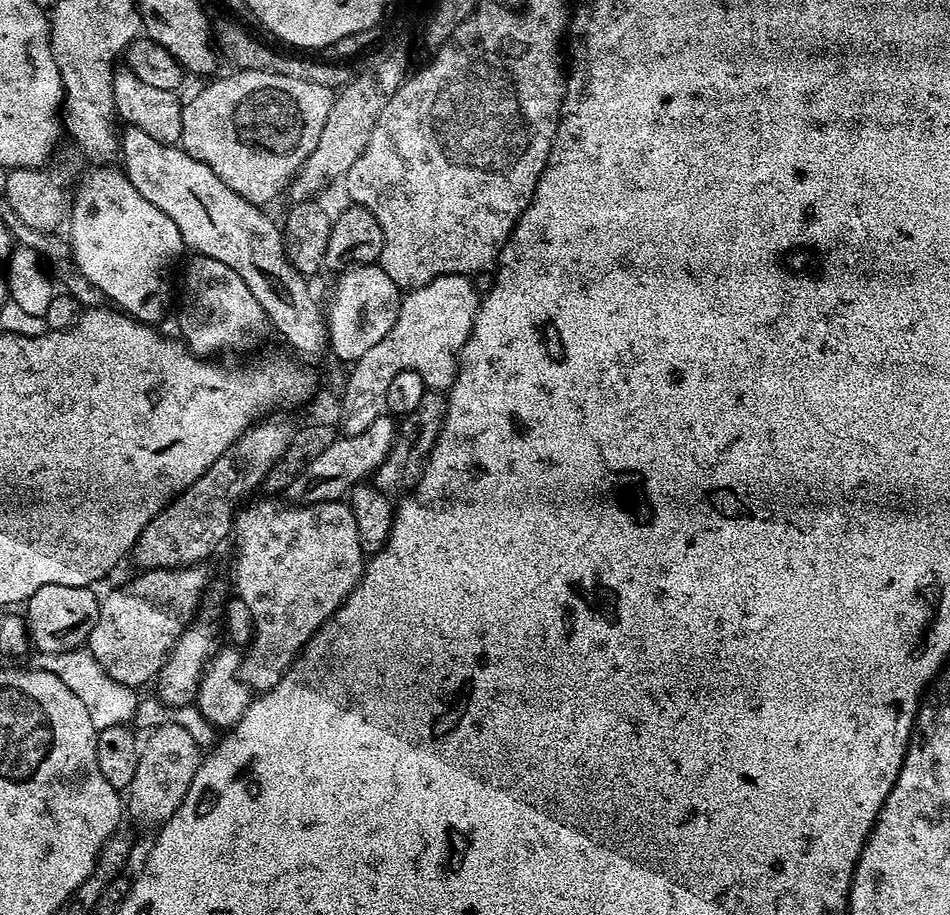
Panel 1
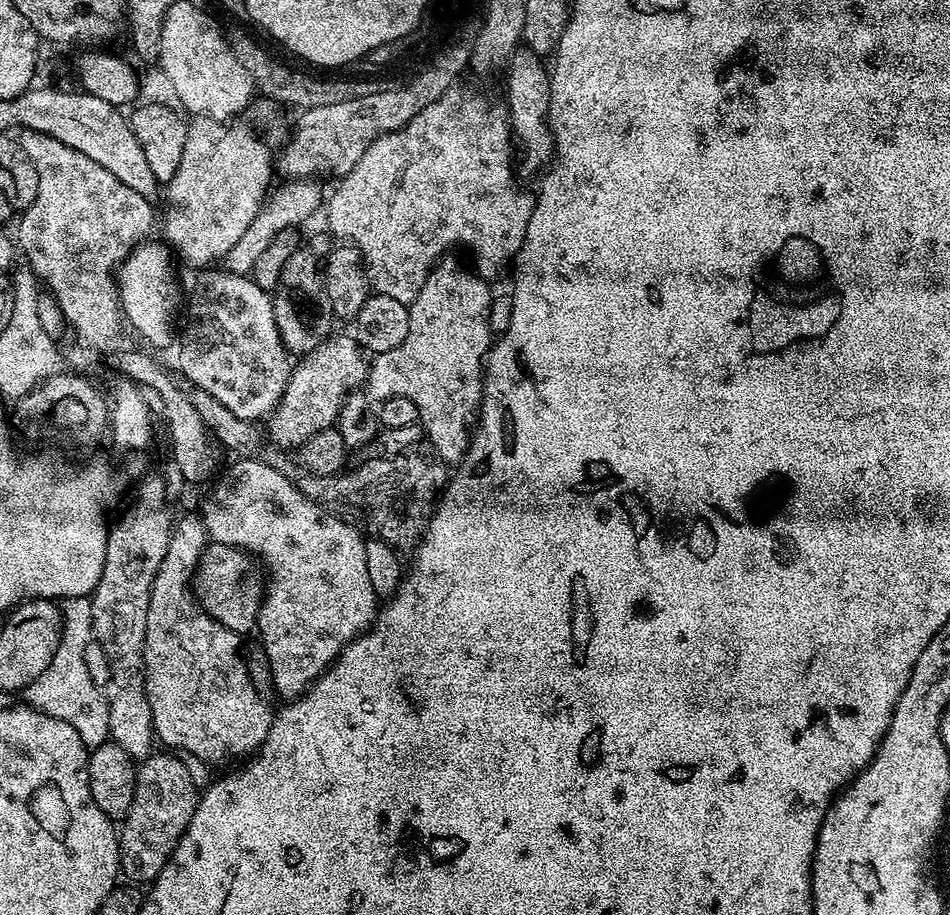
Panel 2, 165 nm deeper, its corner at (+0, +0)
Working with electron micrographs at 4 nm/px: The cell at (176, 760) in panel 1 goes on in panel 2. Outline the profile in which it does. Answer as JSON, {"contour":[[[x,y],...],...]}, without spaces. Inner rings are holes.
{"contour":[[[167,751],[158,752],[139,761],[134,802],[118,832],[120,870],[132,882],[151,882],[156,879],[156,875],[163,870],[170,854],[178,846],[182,834],[190,826],[190,818],[196,809],[198,787],[192,781],[191,770],[179,760],[179,755],[169,754]]]}

